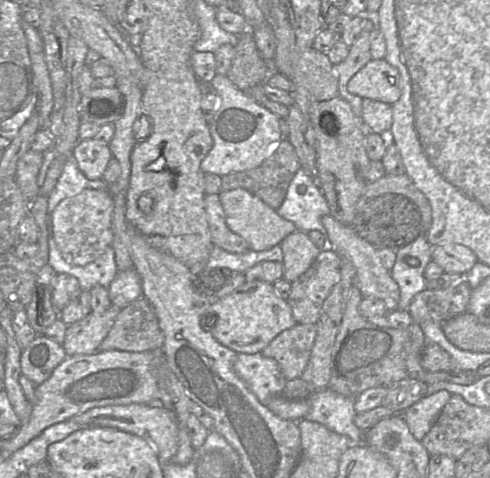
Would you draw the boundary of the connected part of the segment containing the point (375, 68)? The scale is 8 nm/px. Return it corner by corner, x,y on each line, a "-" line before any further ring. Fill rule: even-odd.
371,59
348,82
350,93
394,104
401,96
399,71
384,59

